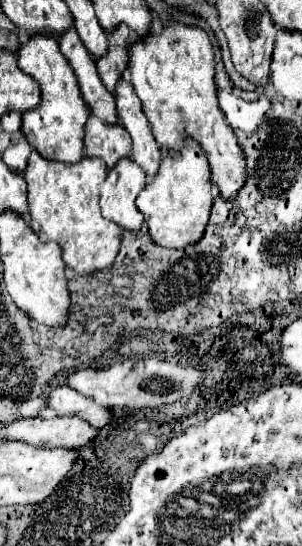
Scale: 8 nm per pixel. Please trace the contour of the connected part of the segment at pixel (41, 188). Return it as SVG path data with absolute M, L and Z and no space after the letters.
M32 150L24 180L28 184L28 216L30 226L42 240L54 240L62 246L64 262L78 274L90 274L108 268L120 246L122 230L114 222L108 222L98 204L100 184L104 182L108 166L102 158L84 156L76 164L50 162Z

